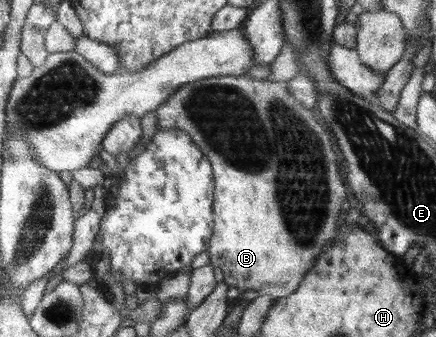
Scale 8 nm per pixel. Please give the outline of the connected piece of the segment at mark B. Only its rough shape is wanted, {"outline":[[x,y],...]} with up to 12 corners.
{"outline":[[187,82],[153,111],[212,169],[209,264],[290,295],[337,229],[332,135],[285,89]]}

